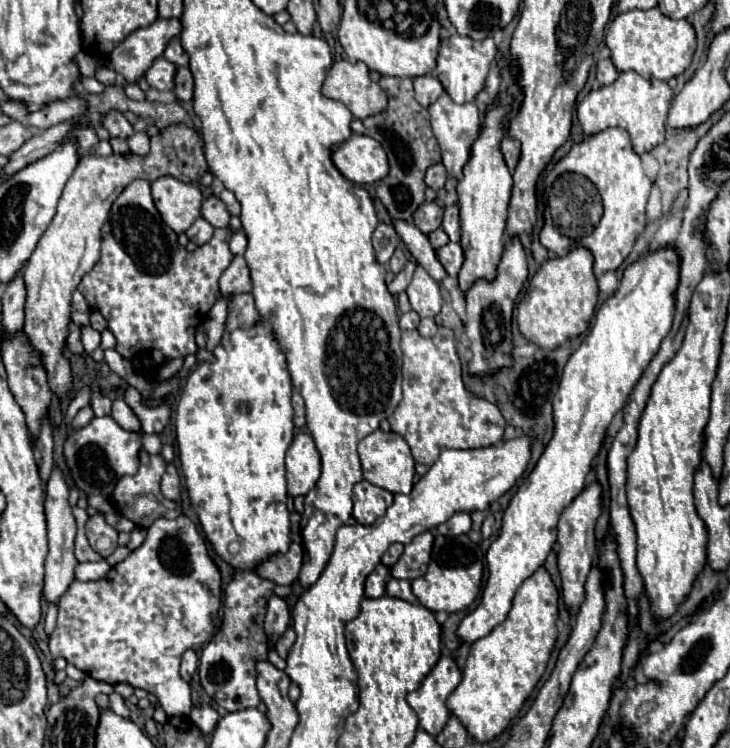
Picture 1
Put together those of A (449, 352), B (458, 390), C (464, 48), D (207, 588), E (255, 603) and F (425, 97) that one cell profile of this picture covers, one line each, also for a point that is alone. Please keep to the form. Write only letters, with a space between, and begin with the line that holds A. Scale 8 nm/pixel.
A B
C
D
E
F

